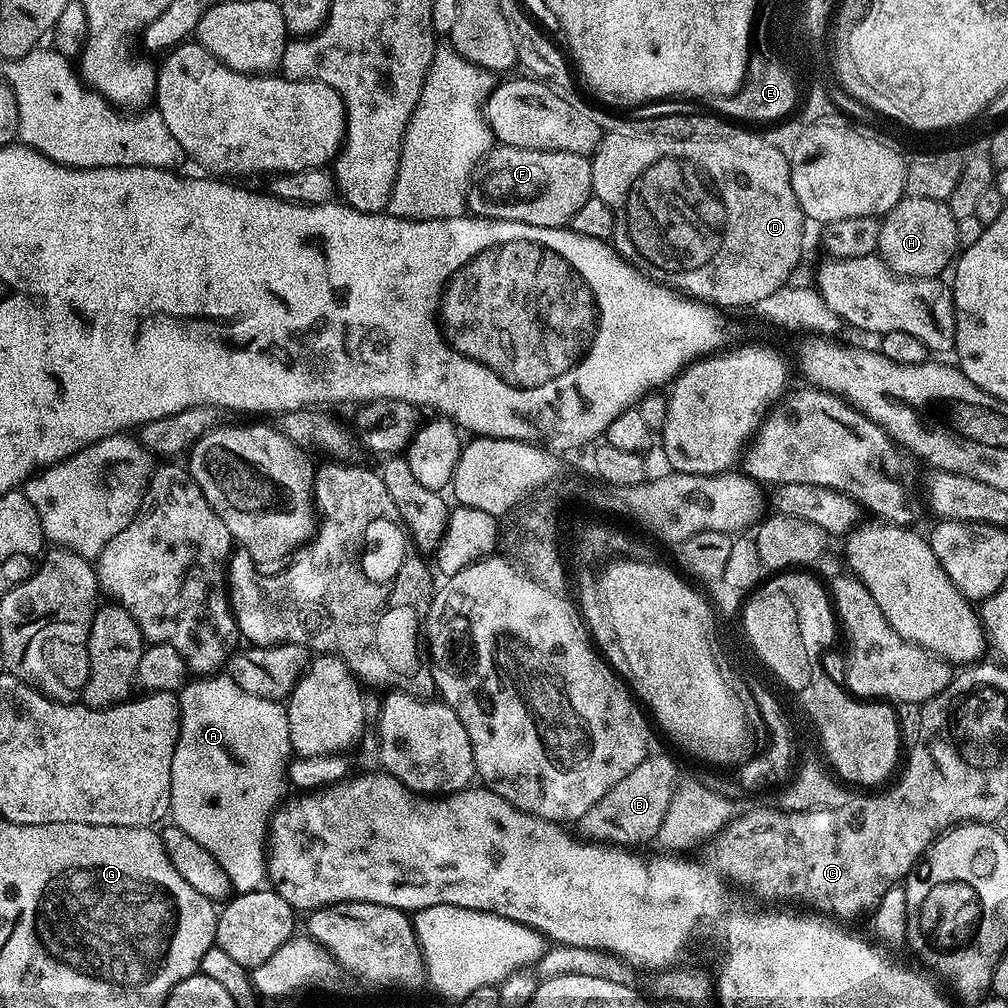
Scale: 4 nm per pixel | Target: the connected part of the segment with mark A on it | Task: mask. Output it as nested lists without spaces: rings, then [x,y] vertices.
[[[213,674],[207,678],[197,679],[195,682],[197,684],[185,683],[178,693],[180,698],[180,733],[178,734],[178,746],[174,750],[174,766],[172,767],[170,820],[171,823],[177,824],[182,830],[186,830],[186,834],[190,834],[190,838],[194,838],[194,842],[198,842],[206,850],[210,850],[210,854],[214,854],[214,858],[218,858],[218,865],[224,868],[224,872],[228,874],[233,889],[237,893],[257,891],[263,885],[261,882],[265,881],[267,875],[266,841],[268,825],[273,812],[285,799],[284,784],[286,785],[288,765],[294,756],[290,742],[288,710],[281,701],[258,698],[258,694],[250,694],[246,690],[242,690],[242,686],[233,682],[231,675],[228,674]]]

